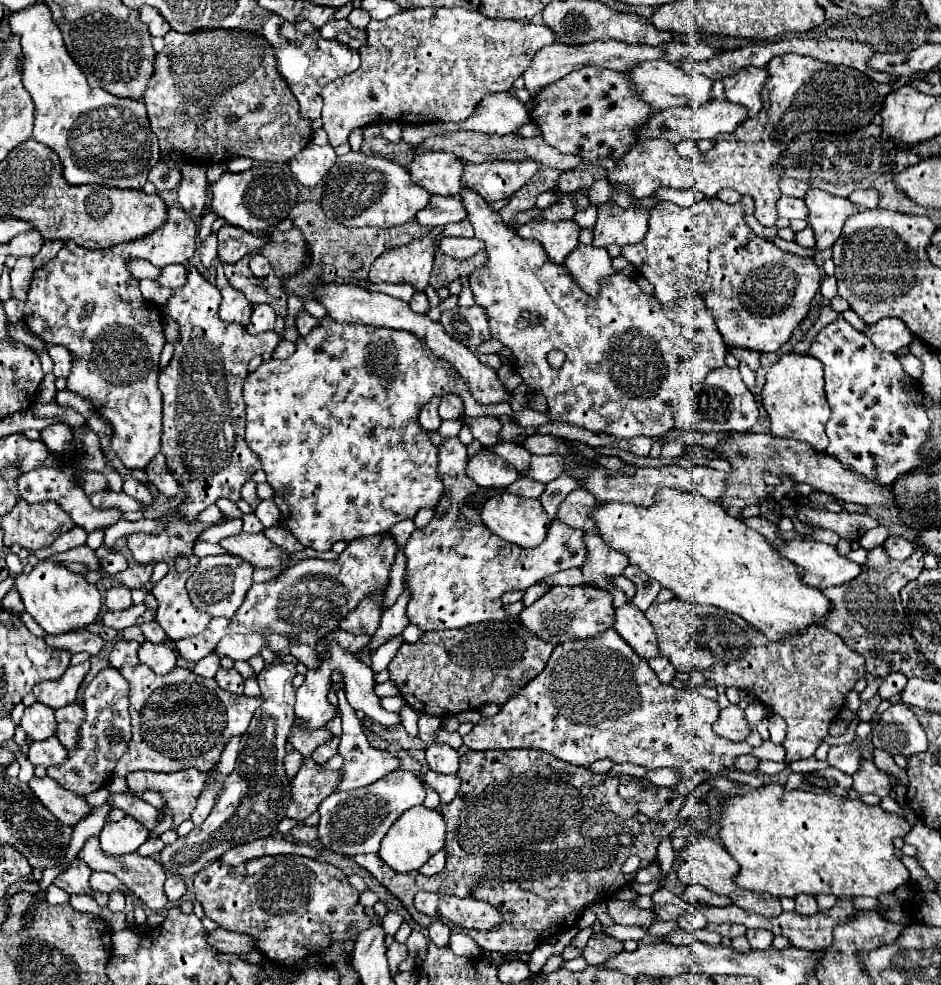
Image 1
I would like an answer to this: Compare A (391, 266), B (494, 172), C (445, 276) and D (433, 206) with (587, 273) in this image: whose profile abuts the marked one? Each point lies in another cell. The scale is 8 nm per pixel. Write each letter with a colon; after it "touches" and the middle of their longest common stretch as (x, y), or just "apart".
A: apart
B: apart
C: apart
D: apart

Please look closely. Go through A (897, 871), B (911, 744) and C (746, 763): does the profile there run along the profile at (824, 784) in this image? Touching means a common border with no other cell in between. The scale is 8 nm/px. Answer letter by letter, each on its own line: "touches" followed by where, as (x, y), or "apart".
A: touches (814, 792)
B: apart
C: apart

